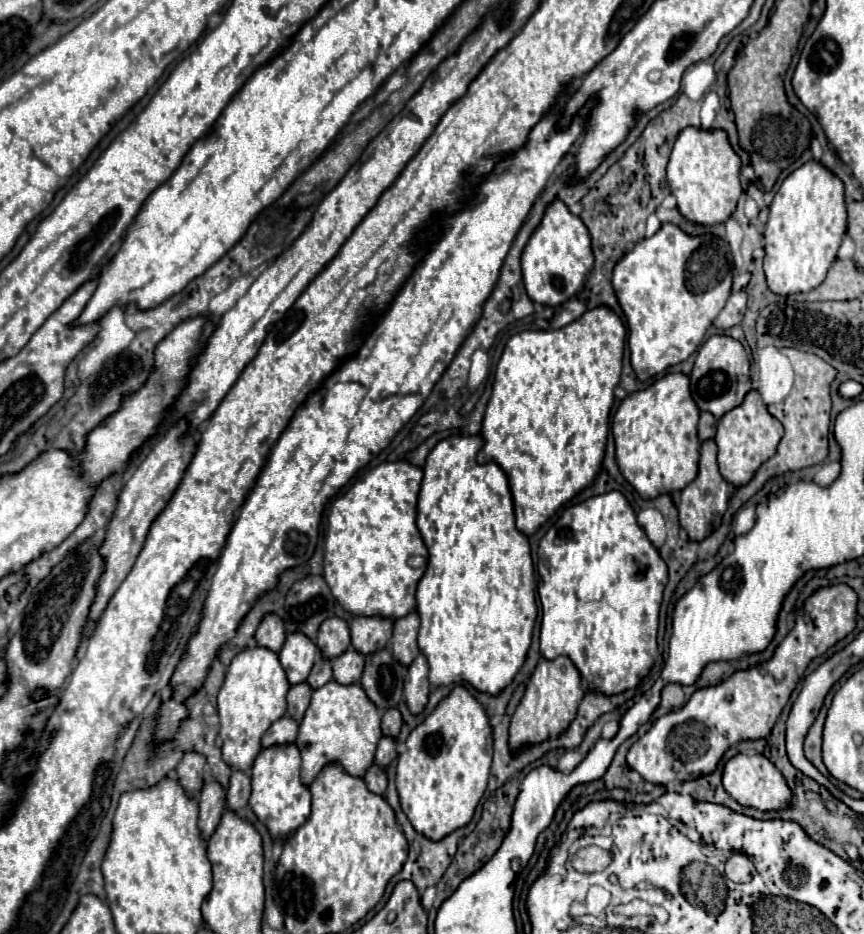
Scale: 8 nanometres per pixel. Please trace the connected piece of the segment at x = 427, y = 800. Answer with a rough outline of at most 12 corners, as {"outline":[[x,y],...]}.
{"outline":[[456,685],[406,739],[400,805],[438,841],[472,819],[488,715]]}

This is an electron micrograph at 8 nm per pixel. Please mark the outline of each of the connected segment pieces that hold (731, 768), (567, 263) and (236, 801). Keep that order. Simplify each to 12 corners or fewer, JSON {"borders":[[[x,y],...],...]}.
{"borders":[[[738,753],[724,789],[740,805],[776,811],[792,803],[770,759]],[[560,199],[522,251],[528,297],[550,307],[582,291],[594,257]],[[234,769],[230,777],[228,809],[248,805],[250,777]]]}

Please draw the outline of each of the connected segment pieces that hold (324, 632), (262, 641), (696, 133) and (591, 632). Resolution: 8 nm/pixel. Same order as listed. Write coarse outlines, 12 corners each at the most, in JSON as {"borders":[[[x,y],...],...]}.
{"borders":[[[328,617],[316,645],[332,659],[350,647],[348,623]],[[266,613],[254,635],[258,645],[280,651],[286,629]],[[684,127],[666,177],[680,213],[724,223],[740,157],[724,129]],[[620,491],[538,547],[540,651],[588,689],[659,656],[668,567]]]}

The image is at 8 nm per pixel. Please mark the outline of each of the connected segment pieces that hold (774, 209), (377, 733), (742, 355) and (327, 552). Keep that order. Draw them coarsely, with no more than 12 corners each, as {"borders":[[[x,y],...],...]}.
{"borders":[[[792,171],[770,205],[764,273],[778,295],[818,287],[846,233],[844,183]],[[360,683],[314,689],[302,781],[332,761],[364,777],[382,737]],[[712,335],[690,373],[700,411],[722,417],[750,387],[740,341]],[[382,463],[330,505],[324,579],[352,615],[416,609],[422,469]]]}

